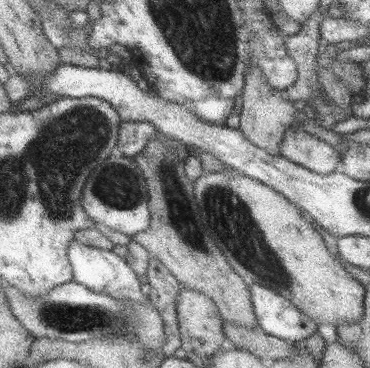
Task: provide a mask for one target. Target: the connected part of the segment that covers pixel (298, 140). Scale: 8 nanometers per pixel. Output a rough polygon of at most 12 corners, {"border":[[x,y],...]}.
{"border":[[296,124],[280,156],[320,175],[338,171],[335,147]]}

